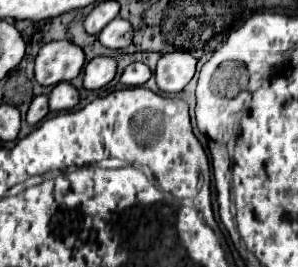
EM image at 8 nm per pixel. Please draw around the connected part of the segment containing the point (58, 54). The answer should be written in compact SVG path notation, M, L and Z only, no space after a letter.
M69 40L45 44L35 58L35 80L41 86L55 86L73 80L85 64L85 54Z

